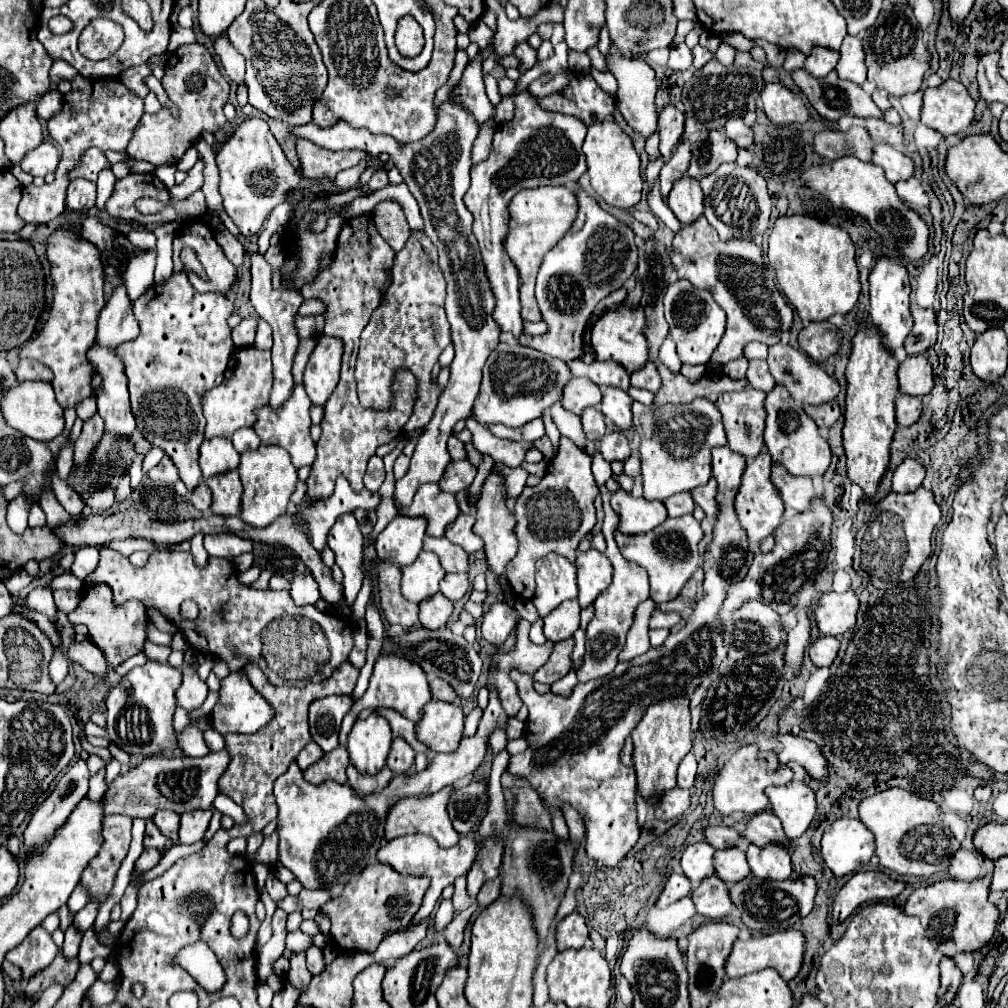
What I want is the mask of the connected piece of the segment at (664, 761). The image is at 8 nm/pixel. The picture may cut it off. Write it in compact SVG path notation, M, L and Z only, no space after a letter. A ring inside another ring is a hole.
M667 698L651 704L645 710L645 716L633 730L633 766L637 772L639 792L651 800L667 788L675 788L675 776L679 762L691 750L691 716L689 716L689 698Z

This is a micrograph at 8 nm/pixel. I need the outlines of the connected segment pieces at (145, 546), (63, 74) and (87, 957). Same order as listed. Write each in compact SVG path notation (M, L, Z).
M135 538L135 540L111 540L111 542L103 544L103 546L113 548L123 556L131 556L135 550L145 550L145 552L153 552L155 550L149 540L141 540L141 538Z
M55 60L53 62L53 68L51 68L51 80L57 84L57 80L59 78L67 78L67 80L71 80L73 76L77 76L77 72L71 68L71 64L67 64L65 60Z
M91 927L83 935L77 958L80 964L87 964L91 963L95 957L109 958L107 956L111 956L111 953L112 949L101 946L99 942L97 942L94 927Z

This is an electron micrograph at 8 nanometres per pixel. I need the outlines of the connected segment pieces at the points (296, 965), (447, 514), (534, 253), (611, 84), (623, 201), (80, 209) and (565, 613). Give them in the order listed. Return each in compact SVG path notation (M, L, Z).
M305 950L303 952L295 952L289 958L289 962L291 962L289 972L287 972L289 980L293 980L293 984L297 984L297 988L307 988L309 980L311 980L311 974L305 968Z
M423 484L417 490L411 506L399 506L397 514L411 518L423 516L427 520L427 534L441 538L445 534L445 528L453 522L453 518L457 518L459 506L455 496L441 492L437 484Z
M541 186L519 192L509 204L513 220L509 222L509 236L505 240L505 250L509 258L517 264L521 276L521 316L523 320L541 320L539 306L535 302L535 276L539 272L543 256L557 244L571 228L577 216L577 196L565 186Z
M591 66L591 76L601 84L601 88L605 88L607 92L617 92L617 82L615 82L615 78L613 78L613 74L611 72L601 72L601 70L597 70L597 68L593 68Z
M605 120L605 124L593 124L589 126L587 138L583 142L583 152L587 156L591 186L599 198L603 198L609 206L629 210L641 200L641 168L639 168L639 154L633 148L631 138L611 120Z
M85 178L73 180L67 188L65 212L83 214L83 212L89 212L93 206L95 206L95 184Z
M565 600L565 604L559 604L549 616L543 618L545 638L553 644L571 638L573 632L579 628L579 610L581 608L577 600Z

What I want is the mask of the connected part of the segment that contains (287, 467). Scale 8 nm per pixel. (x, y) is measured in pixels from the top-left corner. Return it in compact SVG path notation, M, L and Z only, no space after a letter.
M259 446L257 450L243 452L239 464L239 476L243 482L241 498L241 518L257 528L269 526L273 520L285 514L291 494L297 484L297 470L289 460L289 454L279 446Z

